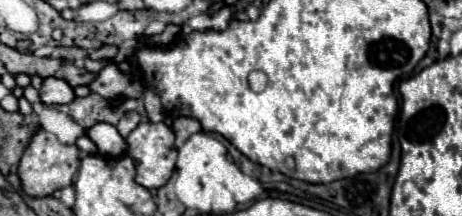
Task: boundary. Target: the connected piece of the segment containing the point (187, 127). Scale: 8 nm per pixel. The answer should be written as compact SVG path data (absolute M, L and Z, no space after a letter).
M178 117L172 123L172 131L176 135L176 147L180 147L190 135L200 131L200 123L194 117Z

